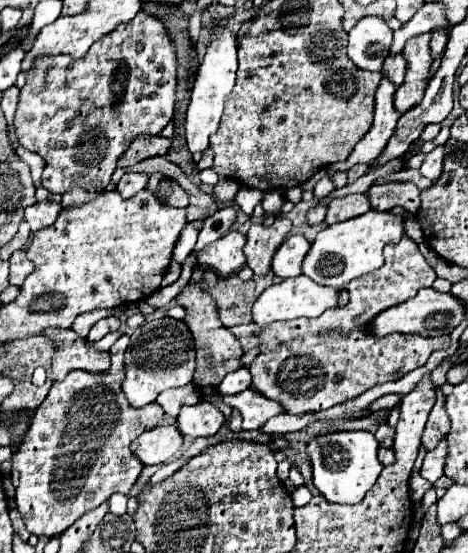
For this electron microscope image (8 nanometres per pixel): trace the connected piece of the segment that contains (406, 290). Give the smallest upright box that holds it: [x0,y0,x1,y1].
[249,233,451,413]

